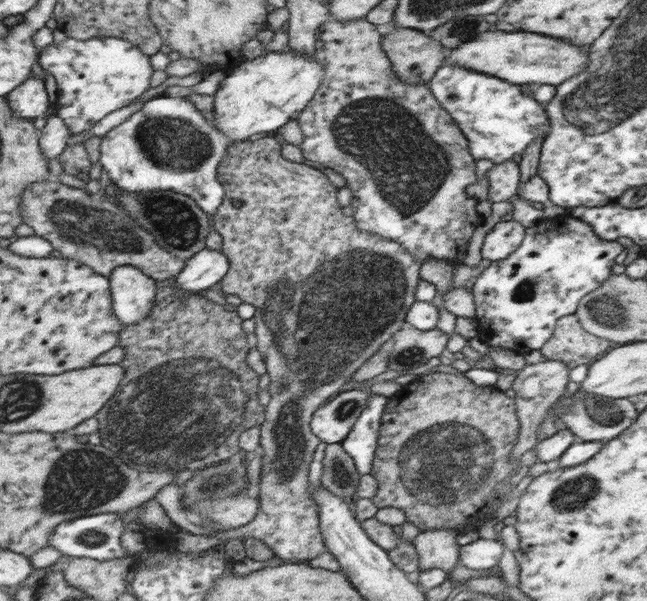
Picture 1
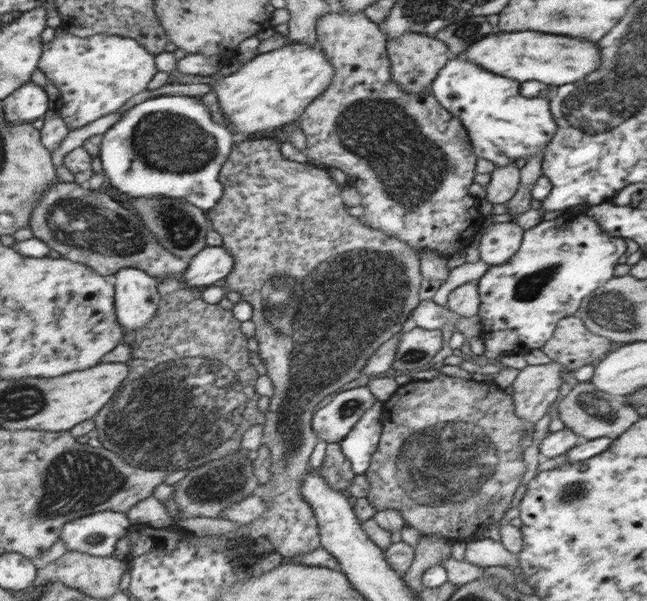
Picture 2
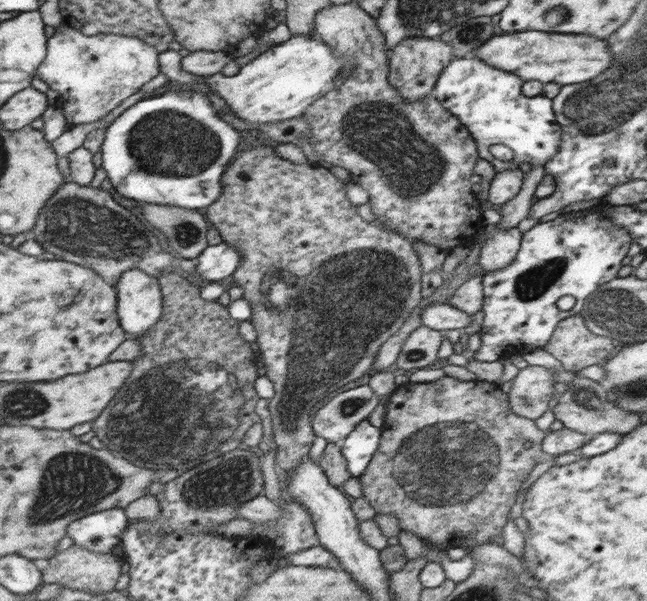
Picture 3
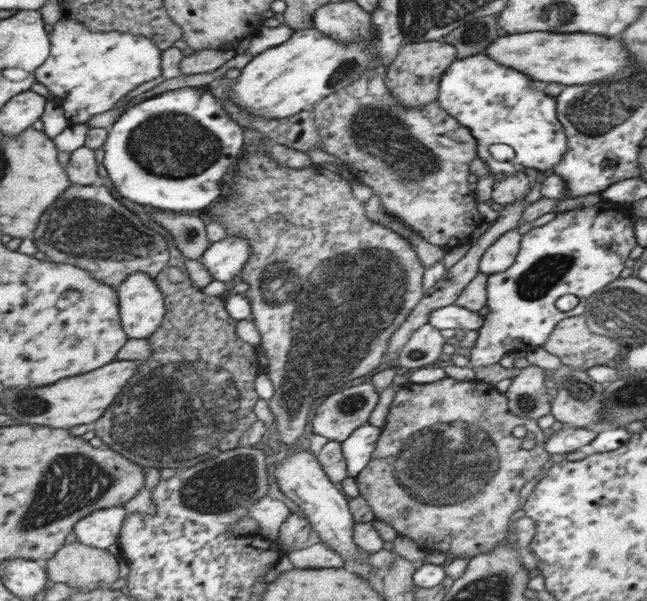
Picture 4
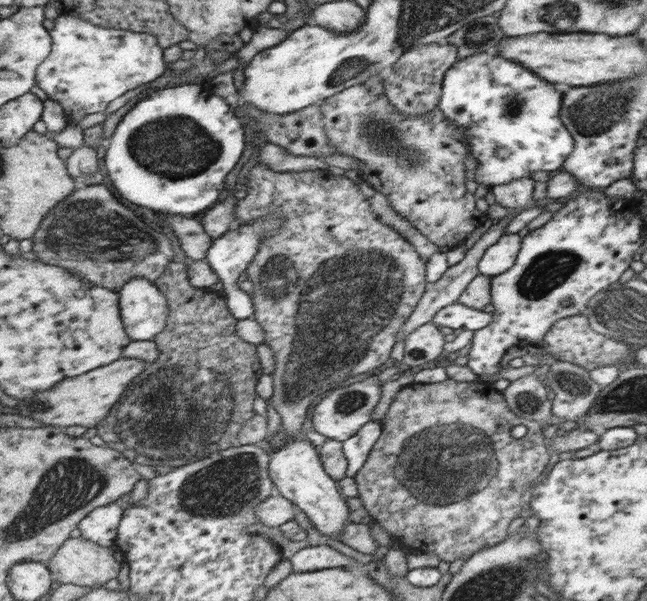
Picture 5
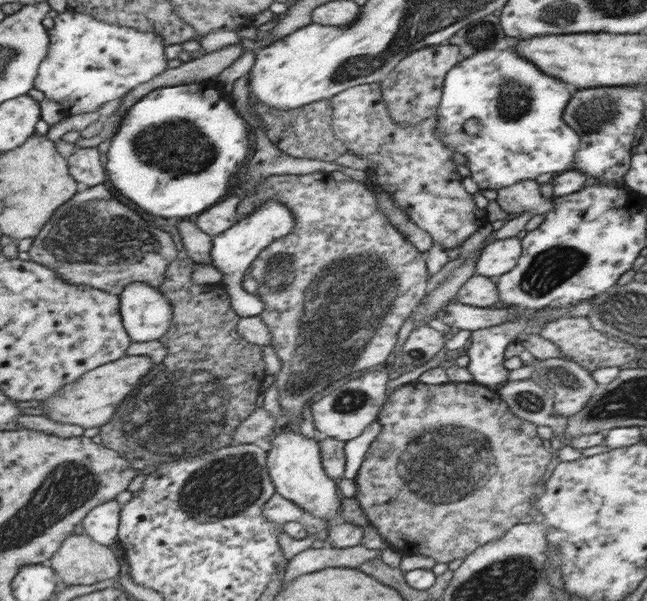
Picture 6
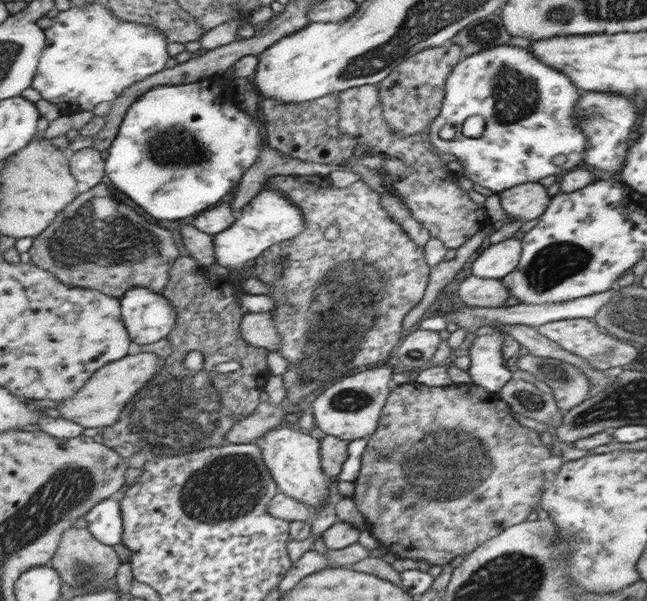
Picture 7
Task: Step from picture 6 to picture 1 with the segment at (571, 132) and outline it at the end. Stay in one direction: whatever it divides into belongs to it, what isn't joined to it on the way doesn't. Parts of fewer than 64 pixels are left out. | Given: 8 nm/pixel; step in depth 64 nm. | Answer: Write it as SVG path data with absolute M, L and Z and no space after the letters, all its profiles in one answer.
M441 65L427 83L436 101L451 115L451 120L465 133L470 142L471 156L485 158L494 164L523 154L536 138L549 133L549 120L539 102L519 92L520 85L511 84L501 77L475 72L461 65Z

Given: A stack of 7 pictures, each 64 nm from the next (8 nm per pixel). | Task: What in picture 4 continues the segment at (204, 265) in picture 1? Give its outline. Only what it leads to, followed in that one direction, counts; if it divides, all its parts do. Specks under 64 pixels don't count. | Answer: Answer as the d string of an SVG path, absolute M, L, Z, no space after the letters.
M226 235L207 248L201 261L211 271L213 279L231 282L243 268L243 264L247 263L247 258L249 258L247 239L239 235Z

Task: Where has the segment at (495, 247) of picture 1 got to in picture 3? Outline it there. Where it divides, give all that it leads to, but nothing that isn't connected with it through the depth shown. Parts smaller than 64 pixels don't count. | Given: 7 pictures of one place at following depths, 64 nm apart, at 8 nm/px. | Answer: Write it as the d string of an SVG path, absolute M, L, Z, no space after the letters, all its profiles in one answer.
M496 225L484 228L483 246L479 248L478 264L483 273L505 268L515 256L520 246L522 234L517 229L495 230Z

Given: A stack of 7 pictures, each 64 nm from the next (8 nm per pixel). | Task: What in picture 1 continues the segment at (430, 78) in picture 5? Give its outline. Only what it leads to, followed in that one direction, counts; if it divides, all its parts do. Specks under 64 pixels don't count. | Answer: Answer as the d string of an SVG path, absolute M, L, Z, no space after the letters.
M392 28L382 36L381 47L394 68L395 76L407 84L427 84L431 76L443 65L445 54L448 52L448 48L437 40L413 28Z

